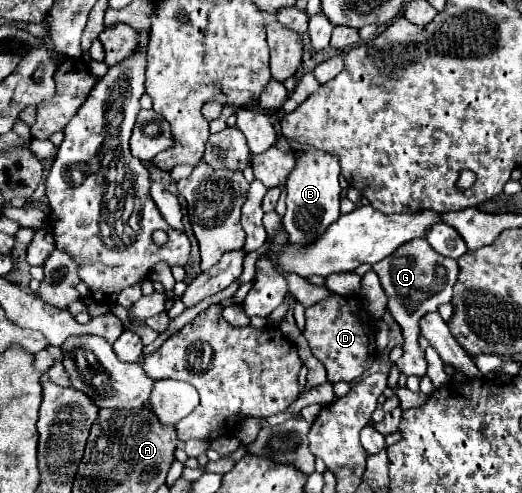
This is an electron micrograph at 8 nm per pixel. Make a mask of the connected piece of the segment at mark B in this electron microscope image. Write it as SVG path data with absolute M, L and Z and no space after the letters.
M292 148L296 166L286 178L286 214L282 218L290 242L310 242L340 216L340 162L336 156L316 148Z

